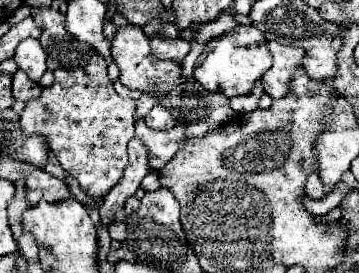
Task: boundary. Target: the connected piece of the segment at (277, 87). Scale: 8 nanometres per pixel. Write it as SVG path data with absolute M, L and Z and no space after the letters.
M277 41L267 43L271 55L273 55L273 67L261 77L263 89L273 99L281 99L289 91L289 81L293 77L293 71L301 67L305 51L301 47L293 45L281 45Z

